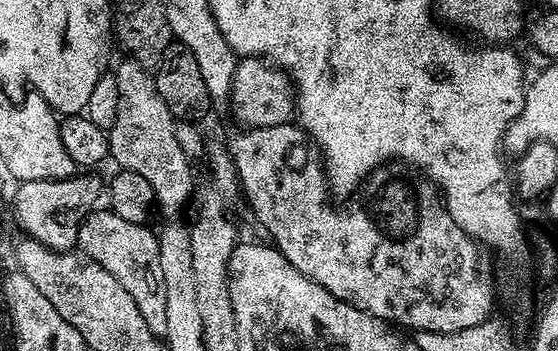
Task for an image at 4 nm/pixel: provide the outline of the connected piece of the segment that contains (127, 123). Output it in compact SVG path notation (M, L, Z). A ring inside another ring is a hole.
M125 61L113 71L116 88L120 92L120 108L116 108L116 124L112 124L108 132L110 158L118 161L117 165L121 169L140 172L140 176L144 176L144 180L152 184L160 210L170 214L166 216L178 216L182 205L189 198L191 201L195 186L194 178L190 175L191 163L176 140L174 113L168 108L168 104L164 104L164 96L160 96L156 88L153 73L136 61Z

